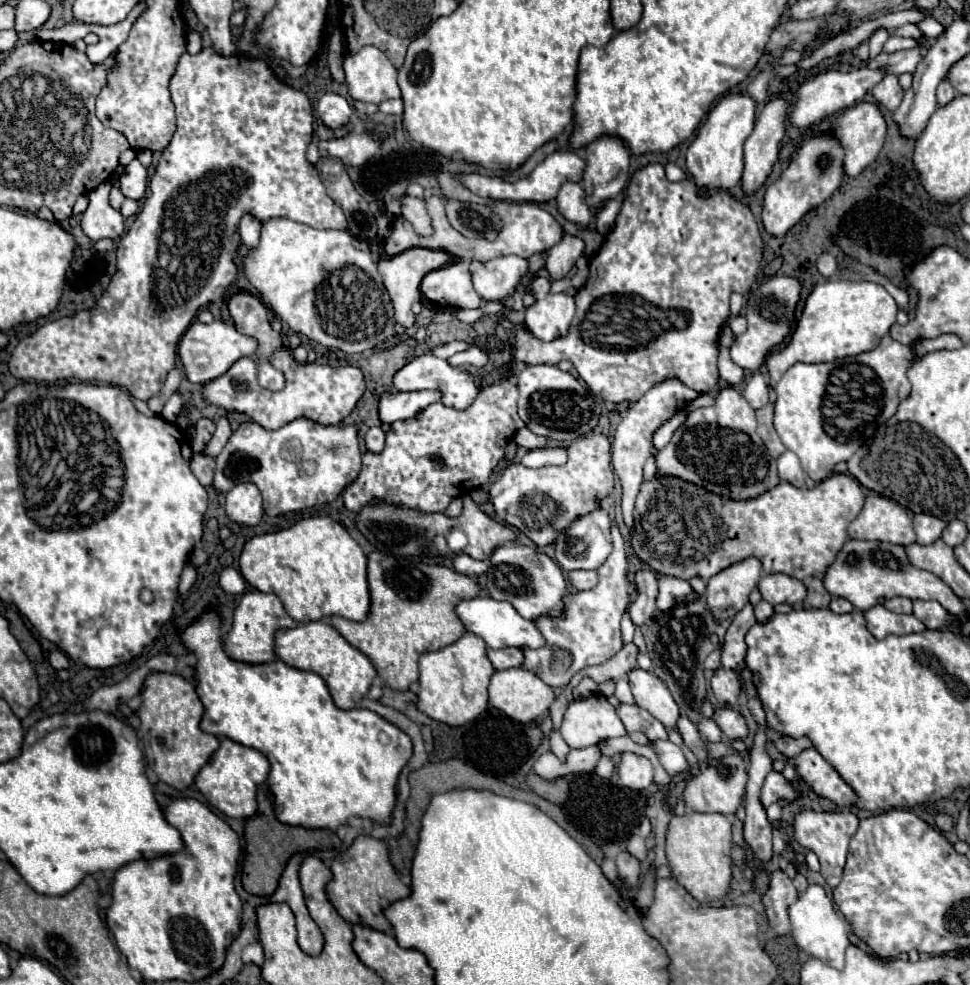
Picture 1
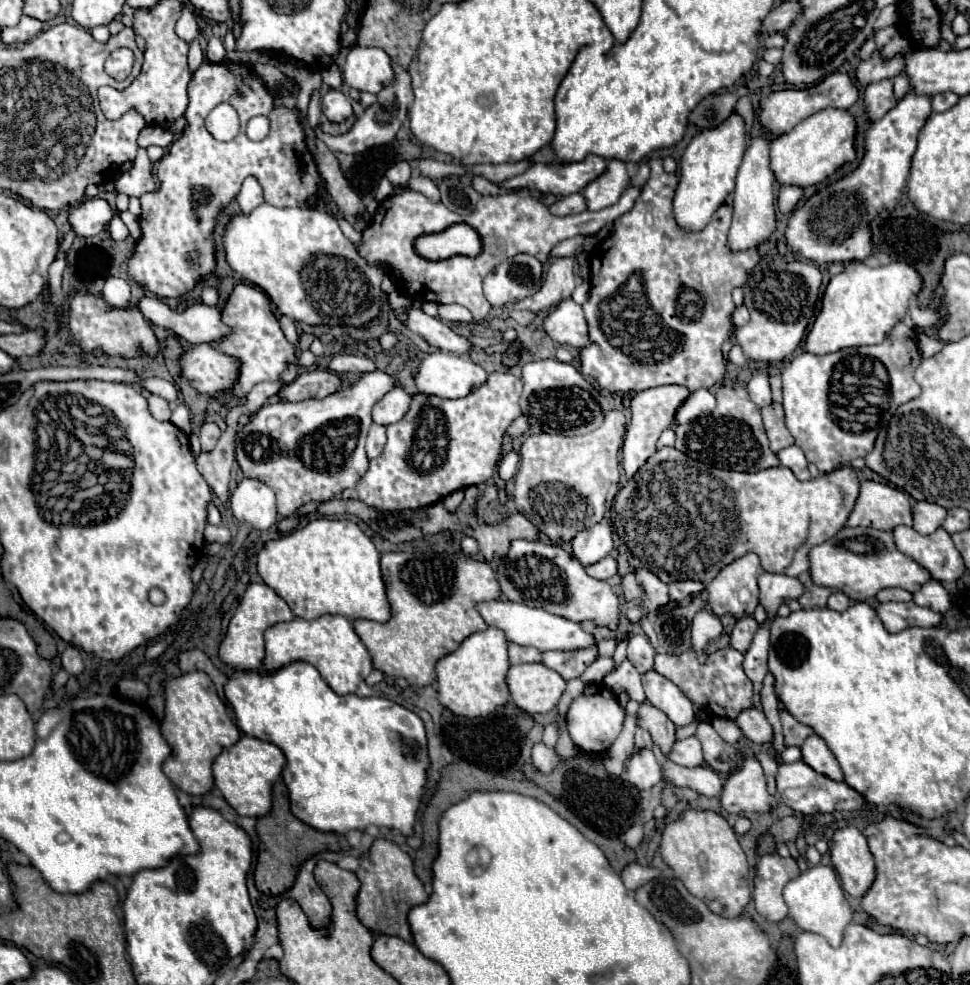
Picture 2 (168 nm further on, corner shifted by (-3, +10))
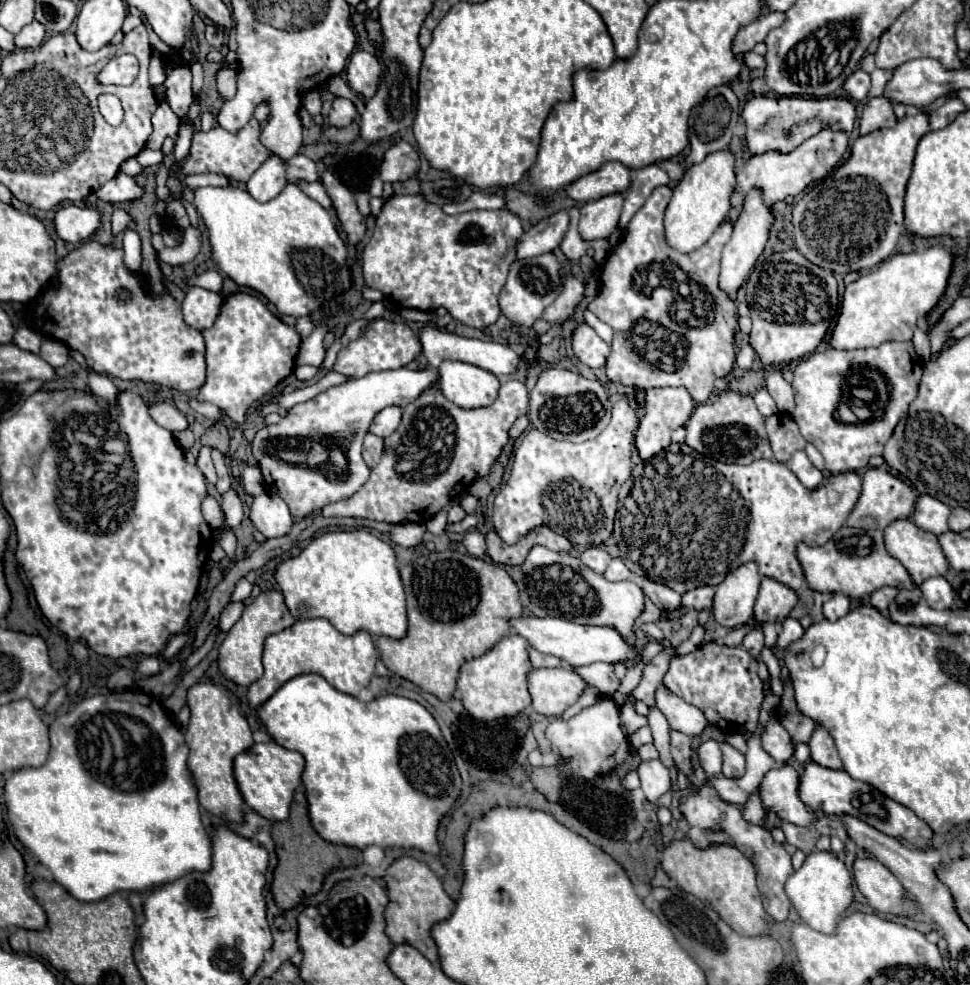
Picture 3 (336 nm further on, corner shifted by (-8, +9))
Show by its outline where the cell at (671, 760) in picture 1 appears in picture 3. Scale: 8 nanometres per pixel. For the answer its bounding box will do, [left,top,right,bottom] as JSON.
[699,740,723,776]

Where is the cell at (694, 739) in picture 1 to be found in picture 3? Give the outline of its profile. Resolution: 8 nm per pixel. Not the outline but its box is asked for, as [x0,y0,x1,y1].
[721,742,745,778]

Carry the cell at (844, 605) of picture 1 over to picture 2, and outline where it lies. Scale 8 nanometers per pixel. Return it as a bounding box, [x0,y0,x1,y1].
[828,591,850,611]

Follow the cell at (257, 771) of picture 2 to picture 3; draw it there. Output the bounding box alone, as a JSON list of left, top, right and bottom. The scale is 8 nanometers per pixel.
[235,740,305,820]

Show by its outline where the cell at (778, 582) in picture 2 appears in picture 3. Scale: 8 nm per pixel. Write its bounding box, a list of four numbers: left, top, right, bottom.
[753,578,797,622]

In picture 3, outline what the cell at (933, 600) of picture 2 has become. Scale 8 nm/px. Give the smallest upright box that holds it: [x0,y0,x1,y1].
[921,576,953,610]

